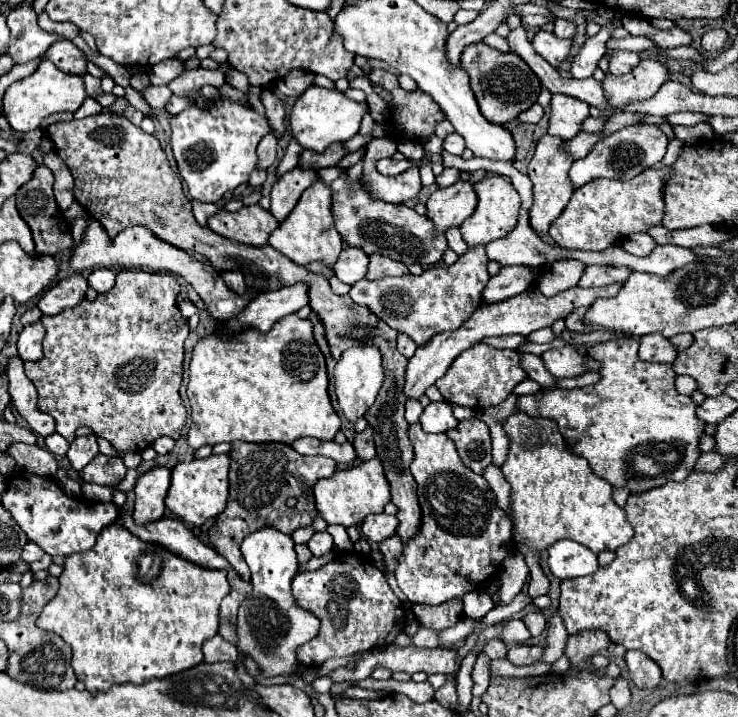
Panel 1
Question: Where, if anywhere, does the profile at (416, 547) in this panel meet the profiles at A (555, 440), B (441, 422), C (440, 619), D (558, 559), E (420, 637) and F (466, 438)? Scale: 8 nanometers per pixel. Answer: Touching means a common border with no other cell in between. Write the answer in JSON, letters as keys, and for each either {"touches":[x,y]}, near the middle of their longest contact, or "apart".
{"A":{"touches":[512,529]},"B":{"touches":[429,432]},"C":{"touches":[435,605]},"D":"apart","E":"apart","F":{"touches":[460,456]}}

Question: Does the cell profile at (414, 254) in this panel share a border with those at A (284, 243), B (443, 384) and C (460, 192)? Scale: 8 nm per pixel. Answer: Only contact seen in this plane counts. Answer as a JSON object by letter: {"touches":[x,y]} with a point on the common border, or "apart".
{"A":{"touches":[331,210]},"B":"apart","C":{"touches":[433,225]}}

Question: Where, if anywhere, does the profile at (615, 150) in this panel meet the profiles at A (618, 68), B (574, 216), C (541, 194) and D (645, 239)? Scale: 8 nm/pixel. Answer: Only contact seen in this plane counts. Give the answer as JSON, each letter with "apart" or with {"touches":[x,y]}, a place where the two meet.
{"A":"apart","B":{"touches":[613,178]},"C":{"touches":[569,176]},"D":"apart"}

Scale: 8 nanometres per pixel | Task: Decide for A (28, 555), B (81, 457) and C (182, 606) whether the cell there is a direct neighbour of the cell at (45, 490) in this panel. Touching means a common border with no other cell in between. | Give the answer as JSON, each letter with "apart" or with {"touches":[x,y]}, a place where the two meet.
{"A":{"touches":[37,545]},"B":"apart","C":{"touches":[94,543]}}

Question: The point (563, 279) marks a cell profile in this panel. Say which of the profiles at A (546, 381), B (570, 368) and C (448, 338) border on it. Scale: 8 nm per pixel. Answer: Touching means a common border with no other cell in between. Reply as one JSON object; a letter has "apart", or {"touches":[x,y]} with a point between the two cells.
{"A":"apart","B":"apart","C":{"touches":[555,294]}}

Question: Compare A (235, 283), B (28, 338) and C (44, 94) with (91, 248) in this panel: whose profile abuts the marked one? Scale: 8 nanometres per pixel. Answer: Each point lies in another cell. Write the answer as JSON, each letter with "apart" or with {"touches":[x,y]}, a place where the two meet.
{"A":{"touches":[231,288]},"B":"apart","C":"apart"}

